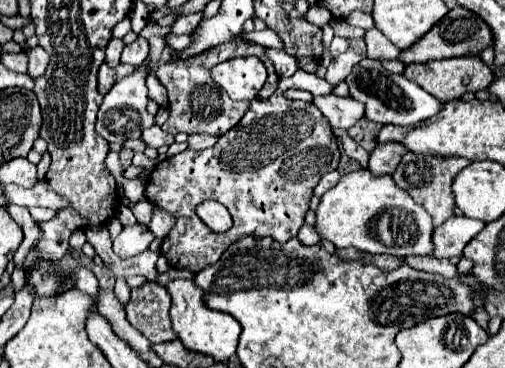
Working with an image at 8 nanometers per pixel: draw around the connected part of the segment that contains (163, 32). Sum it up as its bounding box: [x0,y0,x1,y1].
[140,23,171,39]

